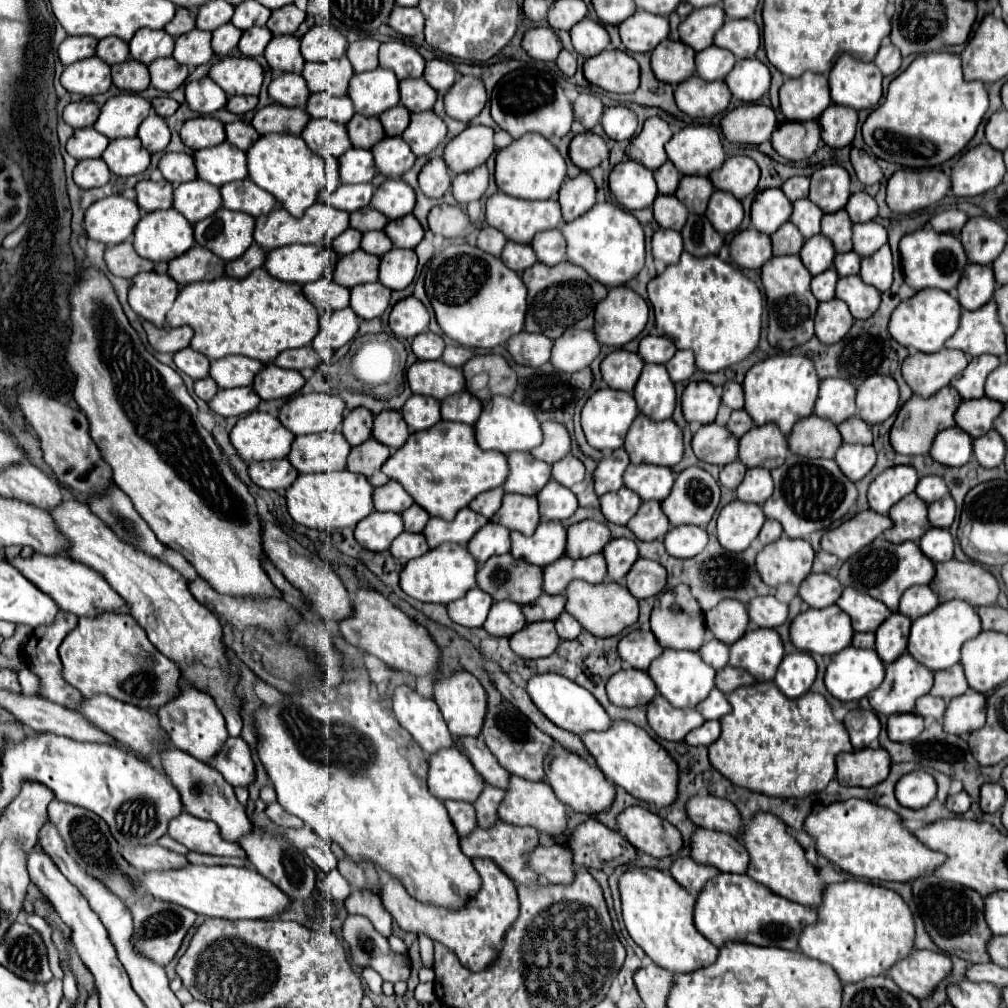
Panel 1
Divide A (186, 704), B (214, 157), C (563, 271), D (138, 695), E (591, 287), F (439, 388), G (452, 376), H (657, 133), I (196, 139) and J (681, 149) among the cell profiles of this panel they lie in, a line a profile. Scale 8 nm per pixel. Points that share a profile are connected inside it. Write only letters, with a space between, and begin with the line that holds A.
A
B
C E
D
F G
H
I
J

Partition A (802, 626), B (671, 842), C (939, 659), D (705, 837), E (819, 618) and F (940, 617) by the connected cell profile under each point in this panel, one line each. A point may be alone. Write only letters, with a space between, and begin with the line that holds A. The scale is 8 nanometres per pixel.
A E
B
C F
D

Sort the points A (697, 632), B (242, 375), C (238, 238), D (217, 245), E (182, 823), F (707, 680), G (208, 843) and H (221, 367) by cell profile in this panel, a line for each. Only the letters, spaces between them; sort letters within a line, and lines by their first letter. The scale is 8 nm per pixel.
A
B H
C D
E G
F

